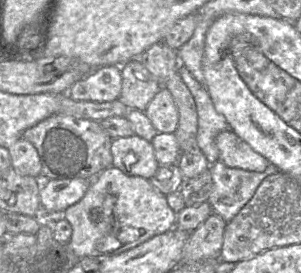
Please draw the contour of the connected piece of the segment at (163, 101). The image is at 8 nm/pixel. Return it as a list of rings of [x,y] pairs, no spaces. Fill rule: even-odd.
[[[164,87],[155,94],[144,114],[158,133],[174,133],[178,126],[178,109],[171,93]]]

